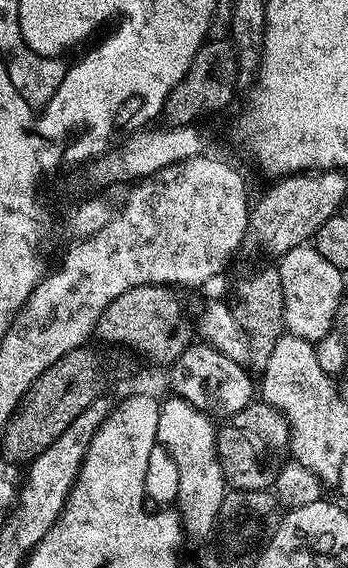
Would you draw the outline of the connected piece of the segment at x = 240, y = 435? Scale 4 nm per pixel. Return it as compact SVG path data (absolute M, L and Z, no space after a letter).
M254 401L231 417L226 425L218 434L218 454L230 486L239 490L272 488L291 453L291 433L284 415L265 402Z

